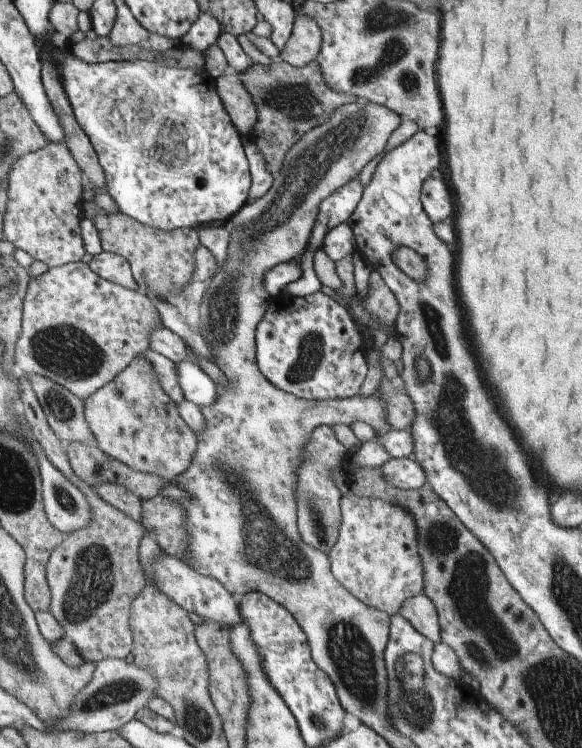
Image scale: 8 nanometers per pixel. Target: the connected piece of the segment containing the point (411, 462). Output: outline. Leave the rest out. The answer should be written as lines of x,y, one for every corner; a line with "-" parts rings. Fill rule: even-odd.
414,457
393,458
382,465
382,476
394,488
424,489
426,474

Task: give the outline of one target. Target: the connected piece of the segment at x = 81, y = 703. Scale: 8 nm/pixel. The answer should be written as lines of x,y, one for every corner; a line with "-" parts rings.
102,660
96,663
91,681
78,696
74,698
70,706
70,716
54,724
58,730
80,730
82,732
108,732
120,730
128,722
132,722
138,714
138,710
148,706
150,698
156,698
156,686
160,686
160,680
136,664
126,660

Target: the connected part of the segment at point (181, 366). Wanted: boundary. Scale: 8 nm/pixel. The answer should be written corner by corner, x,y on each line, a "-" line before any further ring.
188,360
178,362
176,372
178,372
178,384
180,384
186,400
199,406
210,406
216,402
217,384
196,364
188,362

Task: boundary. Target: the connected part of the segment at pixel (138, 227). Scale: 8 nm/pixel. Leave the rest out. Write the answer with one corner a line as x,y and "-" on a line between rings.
96,214
94,224
98,229
103,251
120,255
131,266
138,290
169,302
166,295
180,294
192,282
195,267
195,249
200,245
195,228
158,230
134,218
120,214

